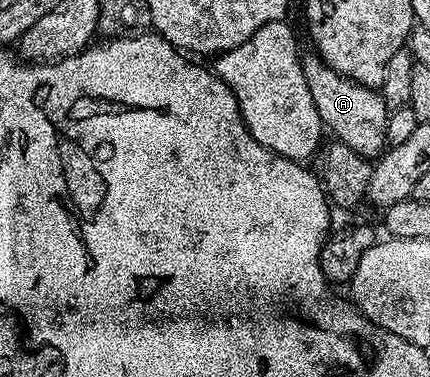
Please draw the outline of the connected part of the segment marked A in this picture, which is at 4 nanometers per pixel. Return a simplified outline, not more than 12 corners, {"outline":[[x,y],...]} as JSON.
{"outline":[[302,55],[322,125],[380,157],[391,111],[380,91]]}

